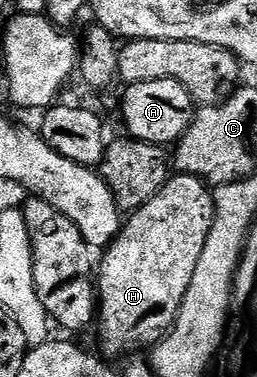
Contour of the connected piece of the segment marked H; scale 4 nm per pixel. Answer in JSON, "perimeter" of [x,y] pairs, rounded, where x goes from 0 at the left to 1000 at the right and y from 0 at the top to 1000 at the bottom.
{"perimeter":[[[665,464],[646,491],[560,546],[525,552],[479,592],[471,615],[393,671],[374,711],[381,769],[381,833],[374,873],[397,899],[409,942],[459,944],[471,934],[537,939],[549,923],[584,928],[642,897],[700,822],[704,801],[747,751],[747,732],[774,703],[778,674],[825,602],[833,512],[778,472],[759,467]]]}

